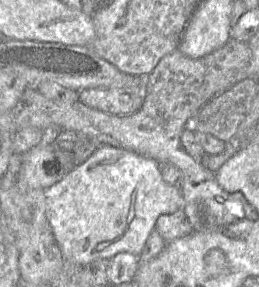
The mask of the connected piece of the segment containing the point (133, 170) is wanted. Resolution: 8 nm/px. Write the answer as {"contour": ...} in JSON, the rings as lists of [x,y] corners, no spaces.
{"contour":[[[102,144],[61,181],[45,190],[46,213],[66,263],[87,265],[118,253],[138,257],[159,216],[183,208],[182,189],[164,181],[157,162]]]}

